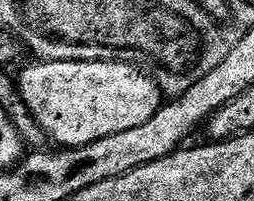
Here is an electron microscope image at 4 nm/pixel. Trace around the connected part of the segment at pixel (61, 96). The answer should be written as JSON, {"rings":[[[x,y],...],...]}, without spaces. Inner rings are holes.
{"rings":[[[108,59],[106,61],[39,61],[38,63],[31,64],[35,65],[29,66],[23,74],[18,74],[17,84],[19,94],[21,95],[21,99],[25,101],[25,107],[33,115],[33,119],[46,131],[48,138],[56,146],[76,149],[82,145],[93,143],[97,139],[105,139],[105,135],[117,135],[117,131],[129,131],[132,127],[141,127],[141,123],[149,123],[149,119],[153,119],[153,115],[159,110],[161,104],[161,90],[159,85],[156,84],[152,76],[148,75],[146,77],[135,65],[126,65],[125,62],[114,61],[114,59]]]}

